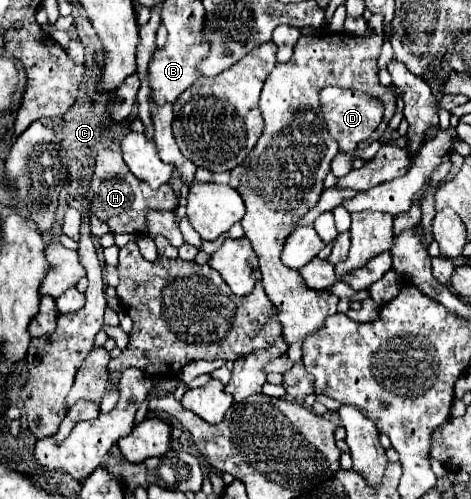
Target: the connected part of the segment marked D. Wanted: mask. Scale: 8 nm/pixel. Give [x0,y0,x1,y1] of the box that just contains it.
[320,88,383,152]

